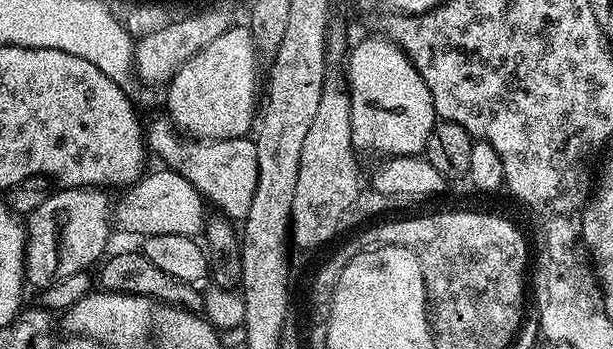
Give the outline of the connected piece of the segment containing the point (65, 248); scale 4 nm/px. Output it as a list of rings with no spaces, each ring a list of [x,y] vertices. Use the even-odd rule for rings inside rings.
[[[98,187],[59,188],[29,214],[26,226],[26,279],[38,291],[49,289],[70,275],[85,273],[103,260],[112,230],[112,197]]]

